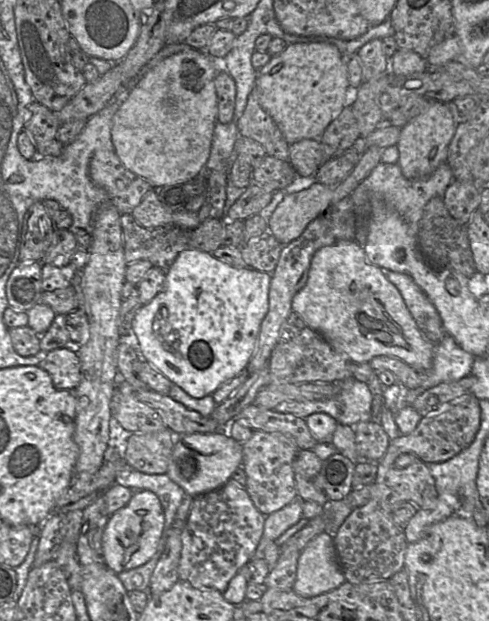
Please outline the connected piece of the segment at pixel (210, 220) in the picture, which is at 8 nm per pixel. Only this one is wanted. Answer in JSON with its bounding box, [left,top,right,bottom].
[121,213,225,271]

